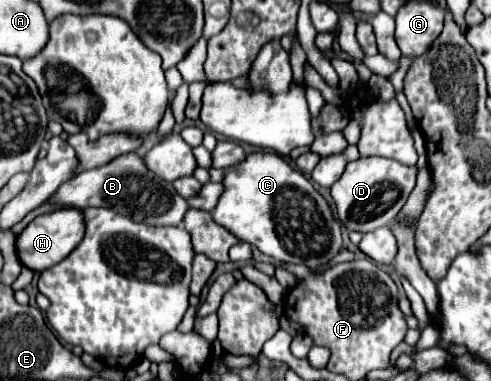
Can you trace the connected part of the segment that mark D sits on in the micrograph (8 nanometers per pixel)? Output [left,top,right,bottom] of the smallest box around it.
[332,157,418,233]

